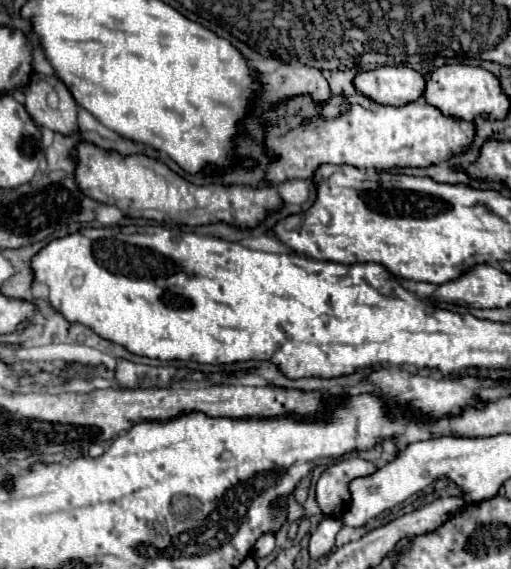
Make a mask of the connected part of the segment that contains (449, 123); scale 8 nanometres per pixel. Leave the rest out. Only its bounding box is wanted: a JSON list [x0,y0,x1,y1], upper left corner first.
[266,96,476,186]

